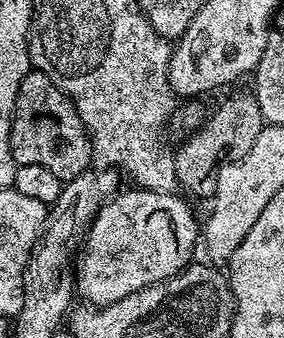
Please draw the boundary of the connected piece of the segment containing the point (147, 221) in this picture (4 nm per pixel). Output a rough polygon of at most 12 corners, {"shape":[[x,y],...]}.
{"shape":[[128,187],[83,234],[75,292],[109,305],[188,268],[175,192]]}

